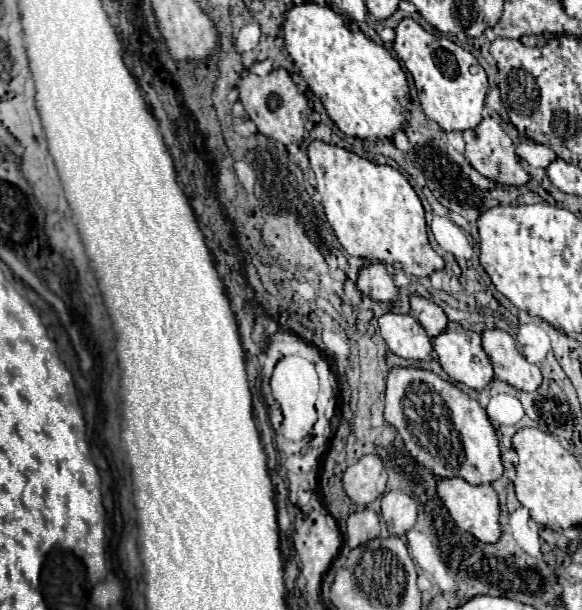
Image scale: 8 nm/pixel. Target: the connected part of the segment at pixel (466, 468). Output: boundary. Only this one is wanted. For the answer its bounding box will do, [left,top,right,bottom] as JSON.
[386,366,502,484]

